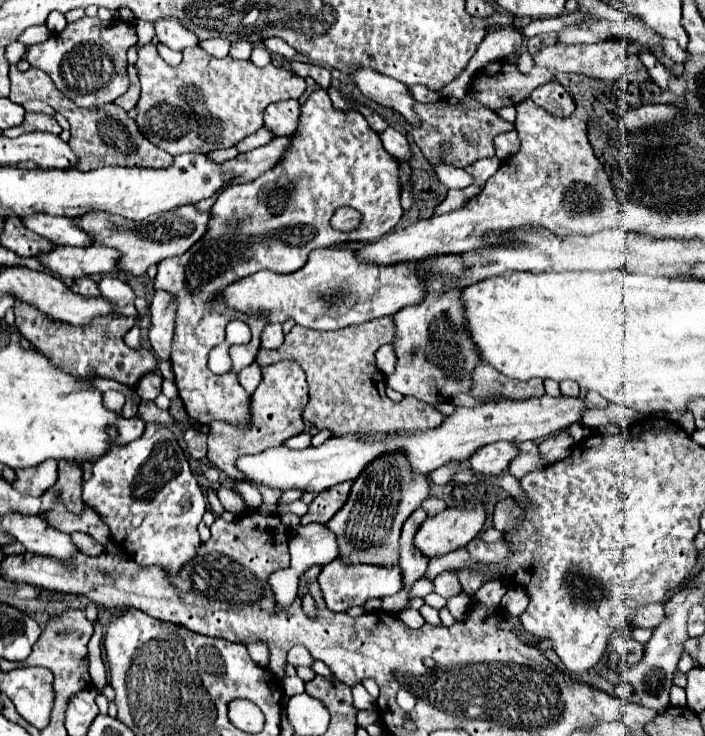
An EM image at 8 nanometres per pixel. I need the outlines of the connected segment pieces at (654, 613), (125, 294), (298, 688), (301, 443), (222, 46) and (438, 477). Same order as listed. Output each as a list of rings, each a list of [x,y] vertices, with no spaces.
[[[652,602],[646,606],[638,606],[638,610],[634,610],[634,618],[632,624],[640,626],[640,628],[656,628],[664,618],[664,604]]]
[[[104,276],[100,280],[100,292],[102,292],[104,298],[108,298],[110,302],[114,302],[124,316],[134,316],[134,318],[138,316],[138,310],[134,306],[136,294],[120,278],[116,278],[116,276]]]
[[[297,675],[286,676],[282,681],[282,690],[288,697],[301,694],[304,692],[304,681]]]
[[[302,432],[302,434],[296,434],[294,438],[288,438],[284,444],[288,446],[288,448],[296,448],[296,450],[302,450],[302,448],[306,448],[306,446],[310,446],[310,434],[306,434],[306,432]]]
[[[212,38],[208,42],[200,42],[198,44],[204,52],[208,52],[210,56],[216,56],[216,58],[224,58],[230,50],[230,42],[224,40],[224,38]]]
[[[450,462],[445,467],[438,468],[430,472],[430,478],[432,478],[432,484],[446,484],[448,483],[454,474],[463,469],[460,467],[462,464],[458,462]]]

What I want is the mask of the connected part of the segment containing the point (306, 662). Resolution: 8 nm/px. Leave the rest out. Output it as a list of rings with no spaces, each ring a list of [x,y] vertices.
[[[294,646],[288,656],[286,656],[286,662],[292,664],[292,666],[310,666],[314,662],[314,658],[310,656],[310,652],[304,648],[304,646]]]

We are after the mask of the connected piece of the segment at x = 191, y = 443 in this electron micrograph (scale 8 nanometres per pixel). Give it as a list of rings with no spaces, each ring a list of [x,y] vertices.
[[[190,428],[190,430],[186,430],[184,438],[186,438],[186,444],[188,444],[192,458],[204,458],[206,456],[206,434],[200,434],[200,432]]]

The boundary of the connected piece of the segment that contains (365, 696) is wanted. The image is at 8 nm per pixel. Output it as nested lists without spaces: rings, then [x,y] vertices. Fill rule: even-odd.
[[[362,684],[352,686],[352,696],[354,696],[354,706],[356,706],[358,710],[374,710],[374,708],[376,708],[374,698],[366,692],[366,688],[364,688]]]

